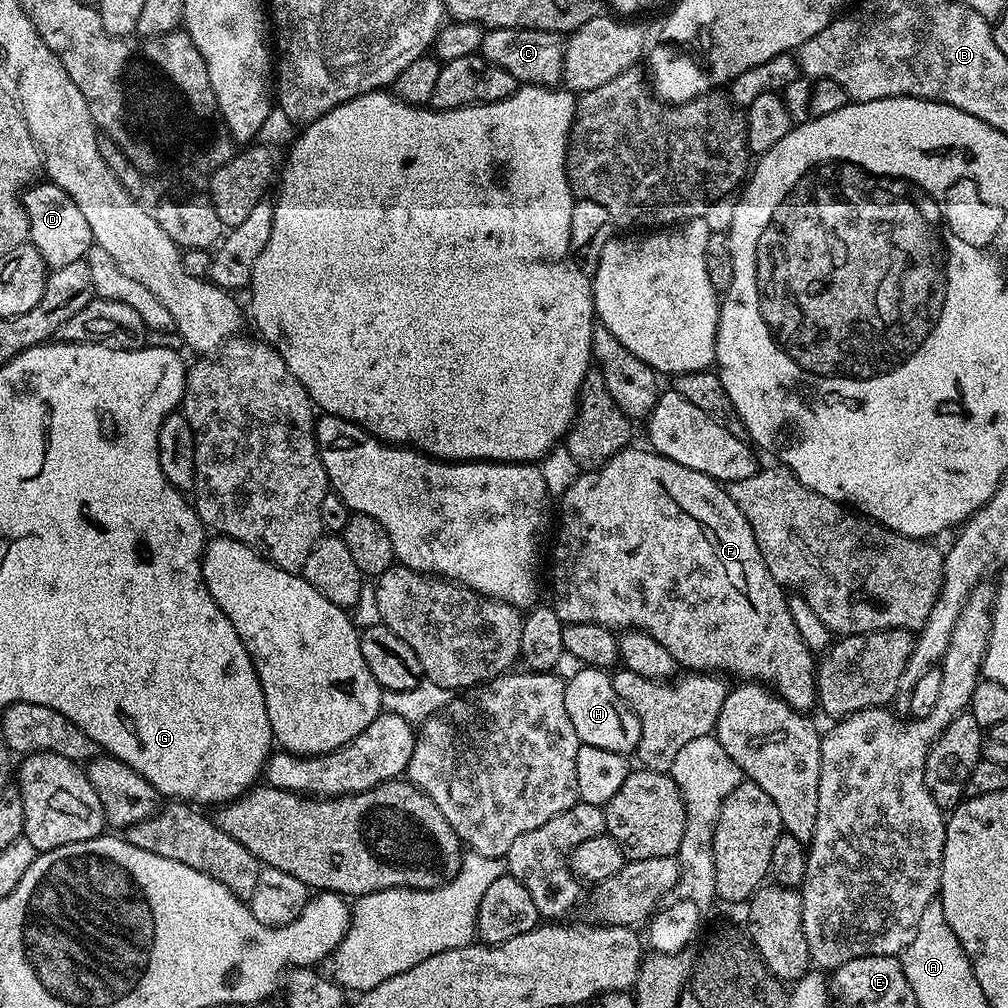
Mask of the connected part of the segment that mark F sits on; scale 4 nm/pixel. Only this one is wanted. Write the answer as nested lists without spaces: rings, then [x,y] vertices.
[[[647,447],[623,448],[614,458],[607,460],[600,468],[581,471],[571,486],[559,497],[560,529],[556,532],[556,549],[552,552],[552,600],[550,606],[565,624],[574,622],[594,622],[613,630],[635,630],[650,634],[654,642],[662,642],[670,654],[674,654],[681,669],[691,670],[696,674],[725,674],[729,672],[740,682],[759,682],[781,696],[795,712],[807,713],[808,708],[815,709],[816,703],[816,665],[814,654],[802,642],[794,618],[790,618],[788,596],[780,583],[766,570],[766,562],[754,542],[750,522],[734,506],[728,497],[727,487],[721,481],[711,480],[698,470],[690,470],[670,458],[658,455]]]

